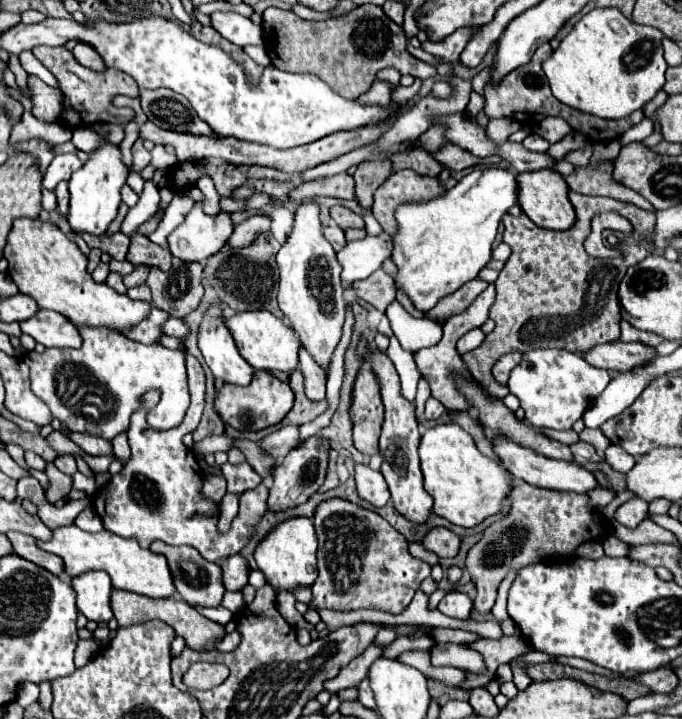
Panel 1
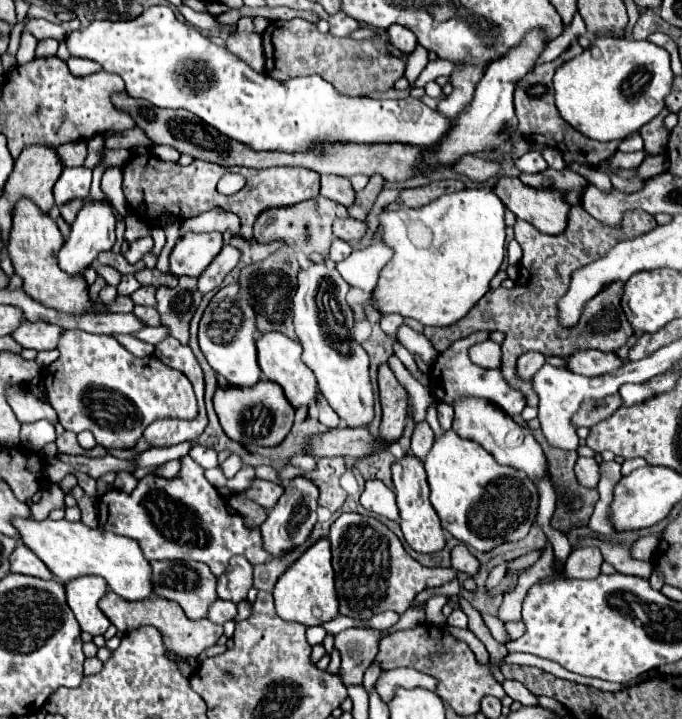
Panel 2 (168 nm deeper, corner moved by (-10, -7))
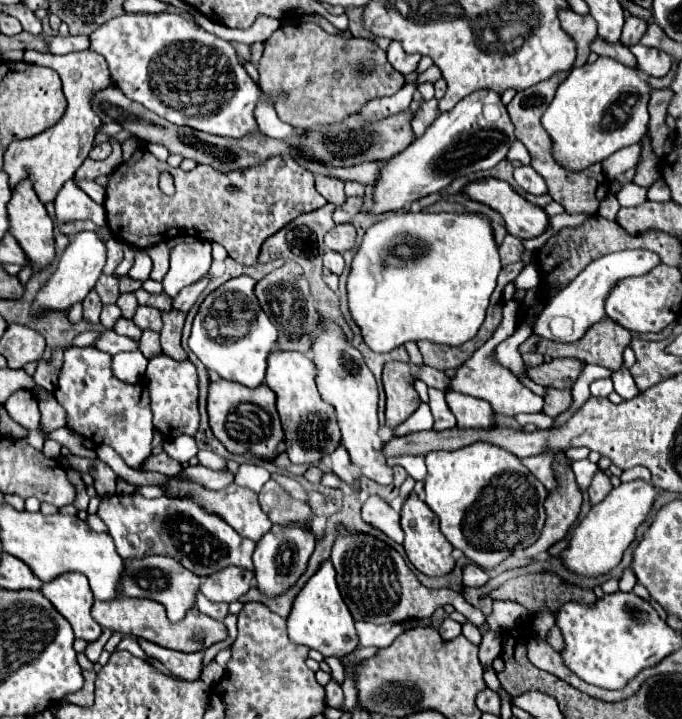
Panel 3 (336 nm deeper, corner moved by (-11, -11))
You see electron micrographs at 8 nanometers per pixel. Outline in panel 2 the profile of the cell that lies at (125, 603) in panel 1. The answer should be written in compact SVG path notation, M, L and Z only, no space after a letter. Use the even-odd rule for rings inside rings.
M108 592L102 600L100 600L100 608L102 612L106 612L106 616L110 618L110 622L120 630L120 632L130 632L134 628L140 626L154 626L162 632L164 640L166 640L166 648L170 648L170 652L184 656L184 658L198 658L206 648L214 646L218 642L218 638L222 636L222 626L212 624L208 618L202 620L190 620L184 610L180 608L178 602L166 600L166 598L158 598L154 596L154 600L140 600L140 602L130 602L130 600L122 600L118 594Z

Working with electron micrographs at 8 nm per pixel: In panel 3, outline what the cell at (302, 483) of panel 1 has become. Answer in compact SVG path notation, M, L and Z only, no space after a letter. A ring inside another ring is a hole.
M273 526L271 532L267 532L255 548L253 554L253 564L255 564L255 578L257 578L257 588L263 596L267 598L277 598L285 594L289 588L297 584L297 580L303 576L307 570L307 562L315 550L315 538L311 532L301 530L301 528L279 528Z

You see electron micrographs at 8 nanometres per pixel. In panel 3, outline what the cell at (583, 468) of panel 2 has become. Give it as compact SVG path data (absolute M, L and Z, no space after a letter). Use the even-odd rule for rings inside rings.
M597 472L591 486L589 486L589 490L587 490L587 494L591 494L591 506L599 504L611 492L611 488L613 488L611 480L603 472Z

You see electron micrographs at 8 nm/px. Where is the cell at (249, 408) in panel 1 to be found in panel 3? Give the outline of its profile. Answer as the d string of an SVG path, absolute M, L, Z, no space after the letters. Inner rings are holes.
M231 380L211 382L207 396L207 414L213 436L231 454L253 454L265 458L277 450L279 442L283 442L283 430L275 408L275 394L265 384L257 388L247 388Z

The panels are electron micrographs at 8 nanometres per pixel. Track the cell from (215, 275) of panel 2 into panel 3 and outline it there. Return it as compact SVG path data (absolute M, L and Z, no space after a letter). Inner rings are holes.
M209 276L207 278L203 278L203 280L199 280L199 282L195 282L195 284L191 284L191 286L187 286L187 288L183 288L175 298L173 298L173 308L175 310L181 310L181 312L187 312L193 304L195 304L195 300L199 298L199 294L203 292L203 288L207 286L207 282L209 282Z

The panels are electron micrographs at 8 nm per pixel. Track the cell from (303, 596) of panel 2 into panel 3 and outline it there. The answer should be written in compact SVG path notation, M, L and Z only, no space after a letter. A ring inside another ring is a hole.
M329 560L325 564L321 564L317 574L313 574L309 578L305 588L295 598L293 610L287 618L287 628L289 628L289 636L295 644L303 644L307 648L319 650L325 658L329 658L329 656L343 658L359 646L355 620L353 620L347 604L343 602L343 596L335 582L335 568Z

